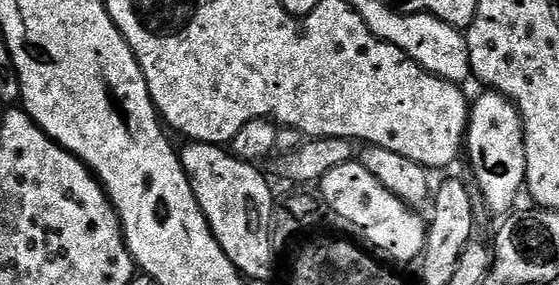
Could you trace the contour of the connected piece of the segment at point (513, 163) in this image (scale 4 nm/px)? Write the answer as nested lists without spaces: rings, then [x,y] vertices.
[[[490,90],[483,94],[474,99],[468,113],[466,159],[468,155],[472,175],[476,178],[474,185],[480,191],[483,206],[485,203],[494,214],[504,217],[517,206],[516,198],[525,190],[524,126],[518,109],[506,96]]]

